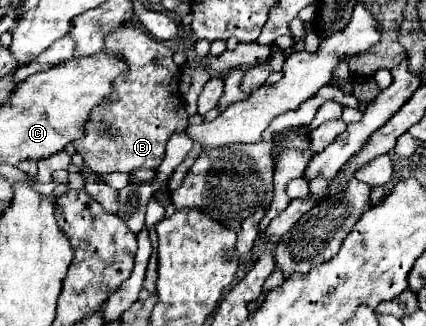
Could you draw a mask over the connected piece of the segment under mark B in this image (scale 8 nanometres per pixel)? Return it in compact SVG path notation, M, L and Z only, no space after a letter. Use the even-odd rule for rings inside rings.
M118 26L104 36L104 52L128 64L122 82L112 82L118 100L98 104L84 124L84 138L74 140L86 166L98 174L134 172L140 168L158 170L164 148L172 134L188 128L188 114L178 90L180 68L172 62L172 50L136 26Z

